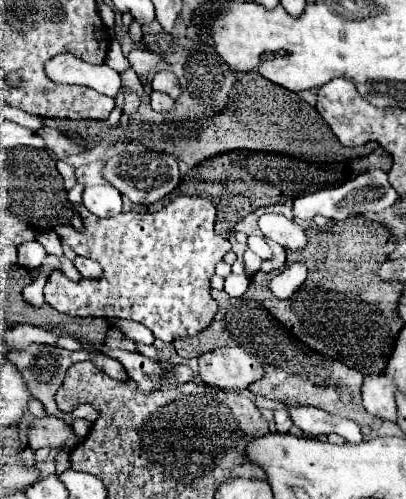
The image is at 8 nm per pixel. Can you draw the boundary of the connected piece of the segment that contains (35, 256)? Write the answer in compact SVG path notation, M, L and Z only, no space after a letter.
M35 240L19 246L19 266L25 266L29 270L31 268L39 268L45 258L47 258L45 248Z

